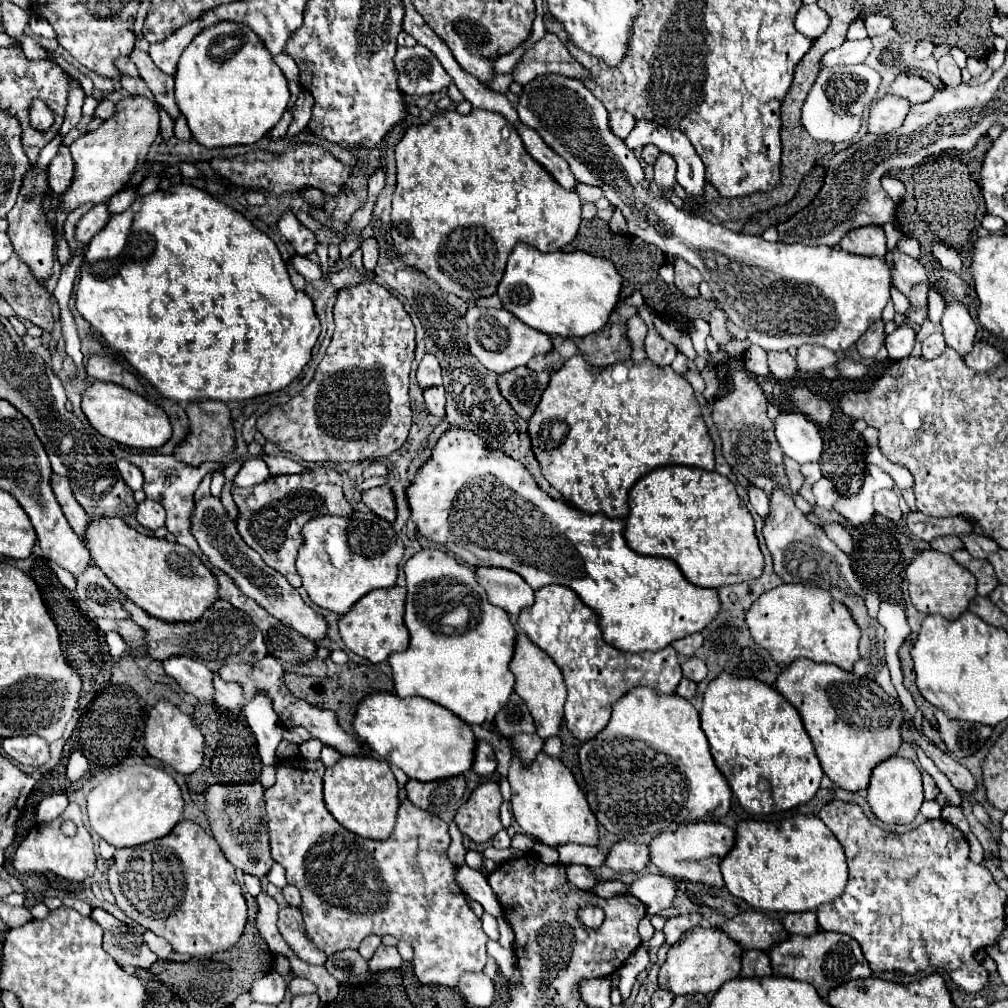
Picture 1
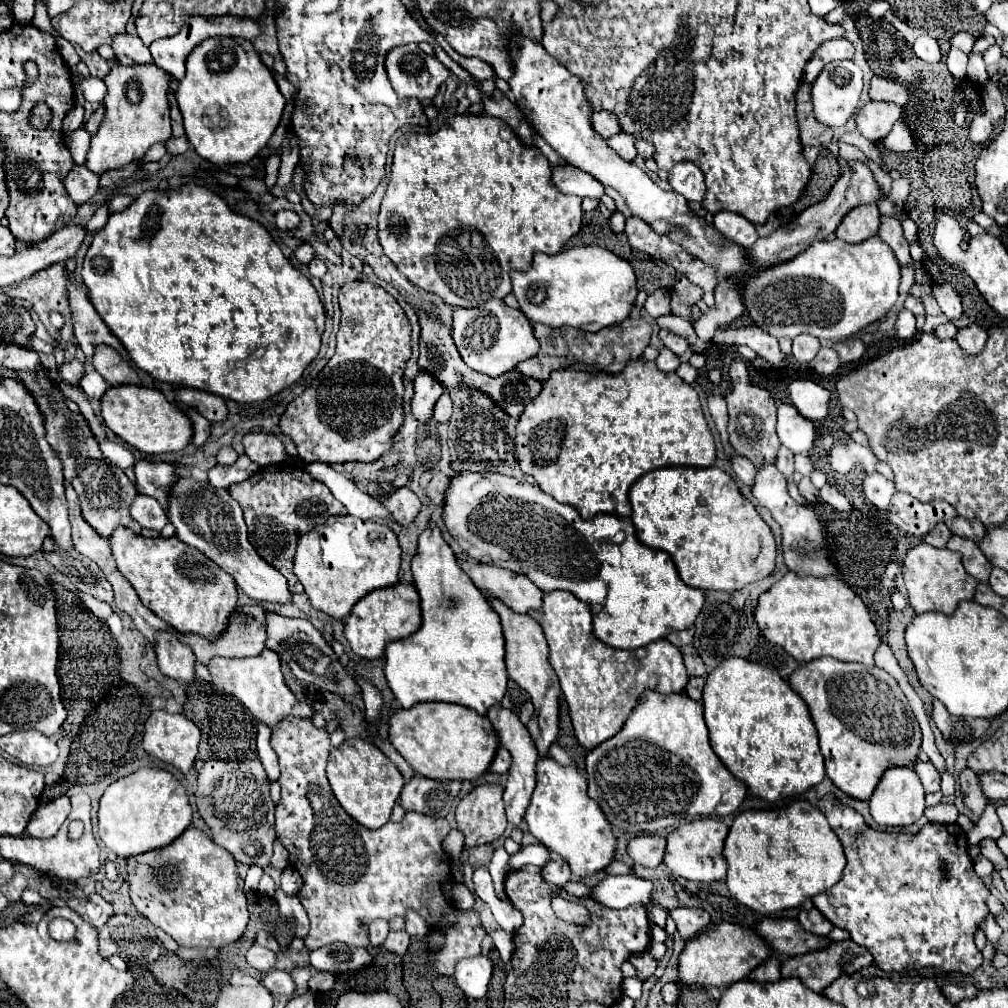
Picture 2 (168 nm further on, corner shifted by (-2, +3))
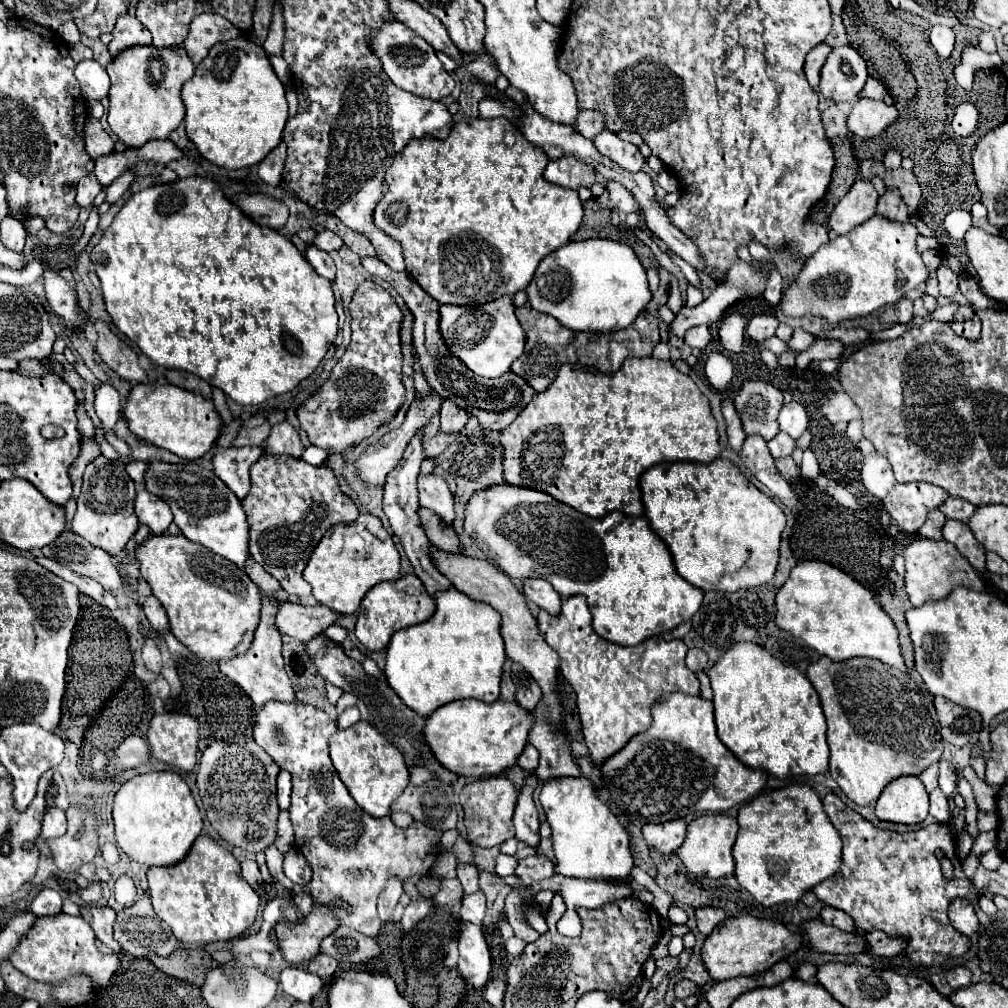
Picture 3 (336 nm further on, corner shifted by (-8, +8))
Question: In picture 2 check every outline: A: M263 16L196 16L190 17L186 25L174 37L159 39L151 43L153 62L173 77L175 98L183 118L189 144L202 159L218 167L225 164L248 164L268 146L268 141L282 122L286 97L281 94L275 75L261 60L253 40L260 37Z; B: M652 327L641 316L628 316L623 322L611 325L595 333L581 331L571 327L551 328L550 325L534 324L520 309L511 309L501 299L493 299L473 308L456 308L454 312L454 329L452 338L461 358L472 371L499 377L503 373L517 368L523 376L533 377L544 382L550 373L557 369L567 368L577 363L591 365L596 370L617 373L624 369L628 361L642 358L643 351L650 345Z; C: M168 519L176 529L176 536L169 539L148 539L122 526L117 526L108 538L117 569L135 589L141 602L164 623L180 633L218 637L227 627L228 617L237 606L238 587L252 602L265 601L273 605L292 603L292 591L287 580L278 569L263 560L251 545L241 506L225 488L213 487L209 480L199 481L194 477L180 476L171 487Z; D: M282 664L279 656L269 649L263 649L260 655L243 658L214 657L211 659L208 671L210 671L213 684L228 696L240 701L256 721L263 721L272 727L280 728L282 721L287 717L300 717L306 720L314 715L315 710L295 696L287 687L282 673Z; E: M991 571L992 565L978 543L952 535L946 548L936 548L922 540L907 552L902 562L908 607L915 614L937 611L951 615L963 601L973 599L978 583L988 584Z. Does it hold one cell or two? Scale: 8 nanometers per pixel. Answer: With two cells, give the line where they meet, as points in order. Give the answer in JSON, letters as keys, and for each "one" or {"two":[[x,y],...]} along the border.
{"A":{"two":[[251,42],[248,39],[234,36],[208,36],[186,57],[183,77],[175,83]]},"B":{"two":[[533,323],[532,329],[539,345],[538,351],[533,356],[522,360],[517,367]]},"C":{"two":[[176,536],[187,544],[198,548],[210,558],[234,581],[237,587]]},"D":"one","E":{"two":[[946,548],[955,549],[959,553],[964,568],[978,582]]}}

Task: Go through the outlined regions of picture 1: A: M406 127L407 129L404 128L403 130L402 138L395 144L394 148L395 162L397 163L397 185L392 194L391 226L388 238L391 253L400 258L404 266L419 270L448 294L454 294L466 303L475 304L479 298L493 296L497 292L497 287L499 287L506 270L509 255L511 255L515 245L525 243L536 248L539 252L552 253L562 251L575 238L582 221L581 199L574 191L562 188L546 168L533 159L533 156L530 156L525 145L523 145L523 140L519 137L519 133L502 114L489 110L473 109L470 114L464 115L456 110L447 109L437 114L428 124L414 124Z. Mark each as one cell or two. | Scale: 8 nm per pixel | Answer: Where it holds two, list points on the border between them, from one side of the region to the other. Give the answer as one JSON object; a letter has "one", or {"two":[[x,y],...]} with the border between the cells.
{"A":"one"}

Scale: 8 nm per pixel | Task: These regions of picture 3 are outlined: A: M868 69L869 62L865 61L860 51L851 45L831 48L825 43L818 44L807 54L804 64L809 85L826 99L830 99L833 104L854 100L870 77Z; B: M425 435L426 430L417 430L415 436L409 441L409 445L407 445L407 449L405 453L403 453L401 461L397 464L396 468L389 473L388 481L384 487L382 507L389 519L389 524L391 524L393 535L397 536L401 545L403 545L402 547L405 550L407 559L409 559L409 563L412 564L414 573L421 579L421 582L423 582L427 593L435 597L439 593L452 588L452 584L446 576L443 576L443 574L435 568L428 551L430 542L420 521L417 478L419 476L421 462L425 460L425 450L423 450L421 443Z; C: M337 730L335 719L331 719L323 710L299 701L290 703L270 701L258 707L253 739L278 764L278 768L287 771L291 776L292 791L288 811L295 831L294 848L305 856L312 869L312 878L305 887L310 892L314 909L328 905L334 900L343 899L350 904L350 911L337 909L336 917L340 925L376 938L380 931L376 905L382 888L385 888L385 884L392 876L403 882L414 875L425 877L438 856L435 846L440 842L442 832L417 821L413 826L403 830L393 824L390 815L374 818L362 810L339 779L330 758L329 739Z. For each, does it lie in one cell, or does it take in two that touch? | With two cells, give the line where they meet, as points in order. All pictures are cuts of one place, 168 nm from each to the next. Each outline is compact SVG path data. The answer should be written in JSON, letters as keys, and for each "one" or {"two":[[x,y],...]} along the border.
{"A":{"two":[[832,48],[821,64],[817,89]]},"B":"one","C":"one"}

